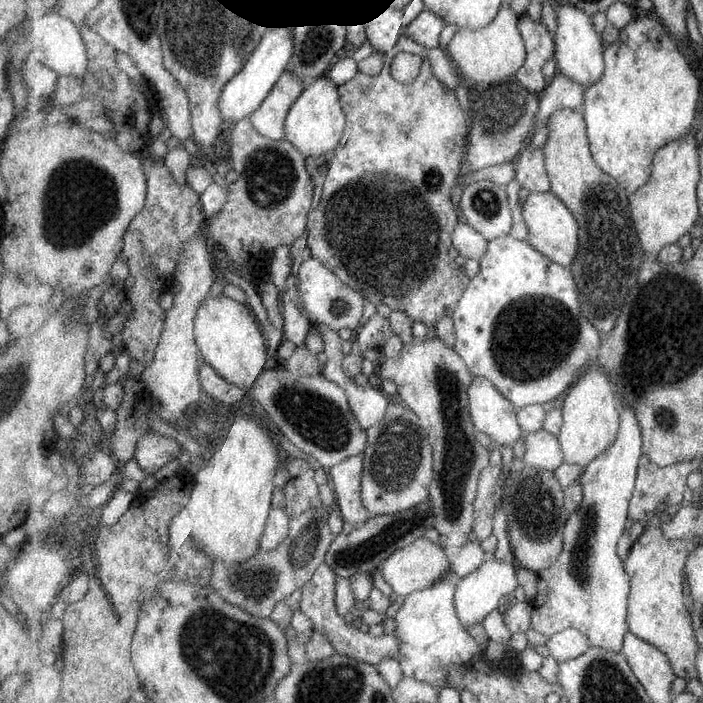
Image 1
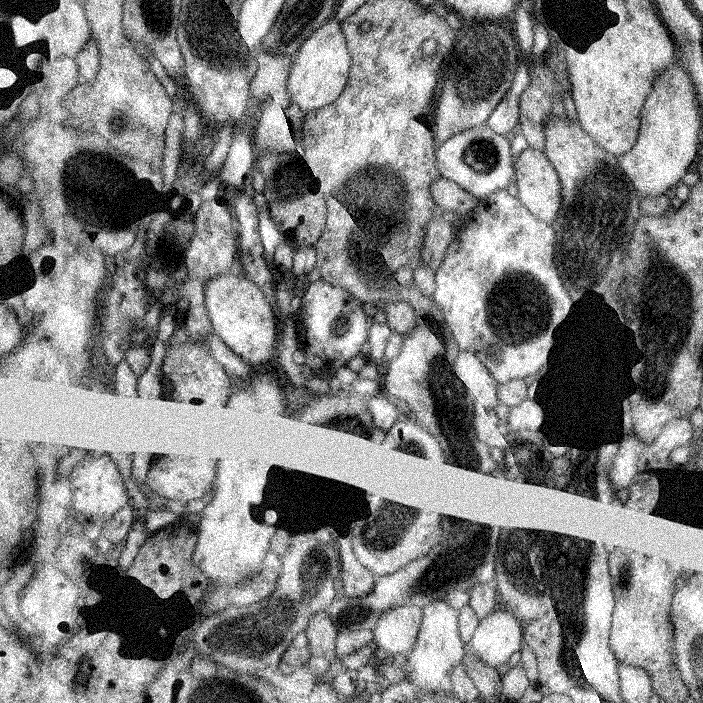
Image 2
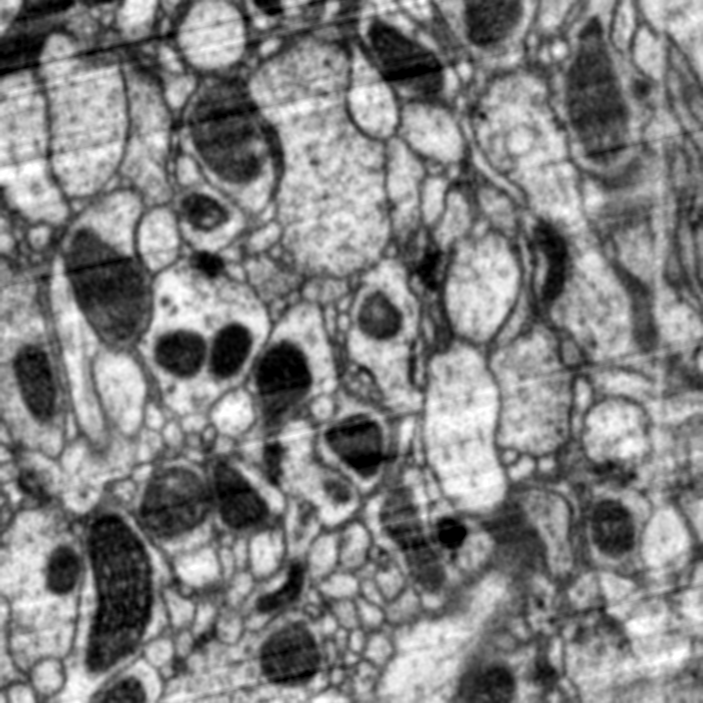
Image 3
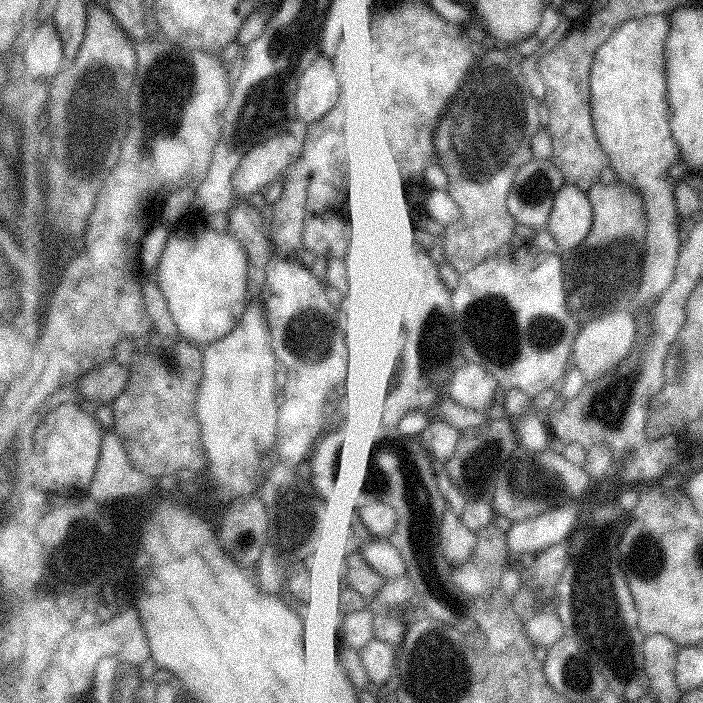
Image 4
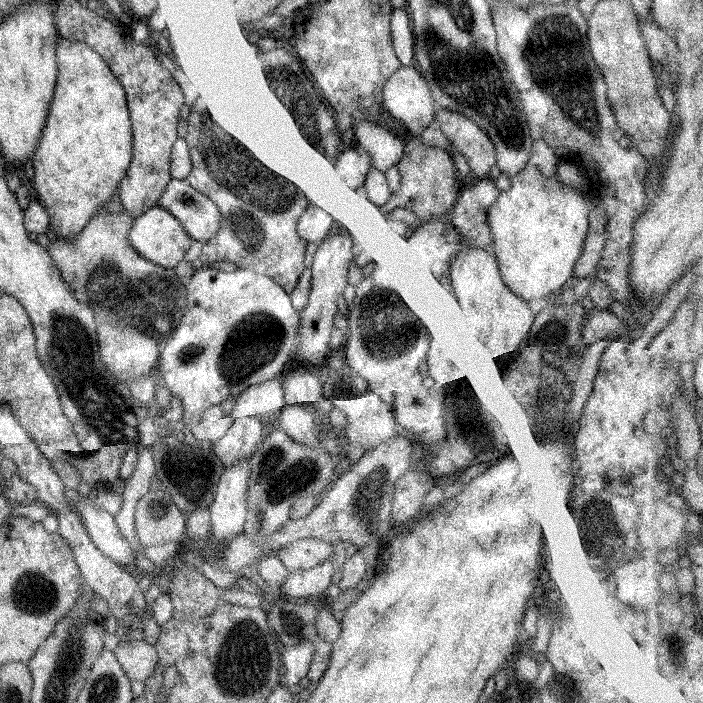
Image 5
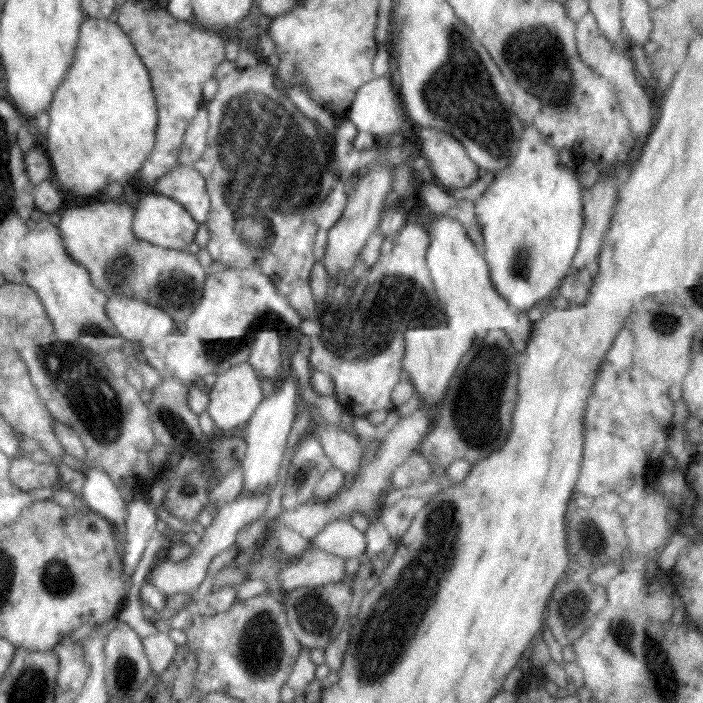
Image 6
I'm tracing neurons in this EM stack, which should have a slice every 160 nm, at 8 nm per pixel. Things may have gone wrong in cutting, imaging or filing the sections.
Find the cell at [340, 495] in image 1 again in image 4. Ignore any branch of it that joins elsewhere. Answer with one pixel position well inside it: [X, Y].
[362, 578]

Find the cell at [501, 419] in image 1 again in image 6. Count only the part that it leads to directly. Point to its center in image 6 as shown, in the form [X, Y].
[234, 394]

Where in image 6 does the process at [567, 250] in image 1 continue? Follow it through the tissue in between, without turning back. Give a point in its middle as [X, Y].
[157, 221]

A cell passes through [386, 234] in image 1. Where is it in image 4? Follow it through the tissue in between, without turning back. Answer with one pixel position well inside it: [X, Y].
[414, 59]

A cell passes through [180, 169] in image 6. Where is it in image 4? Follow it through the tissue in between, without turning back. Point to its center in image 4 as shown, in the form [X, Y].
[531, 203]

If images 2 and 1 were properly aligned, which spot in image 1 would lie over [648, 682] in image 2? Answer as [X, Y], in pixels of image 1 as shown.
[669, 660]

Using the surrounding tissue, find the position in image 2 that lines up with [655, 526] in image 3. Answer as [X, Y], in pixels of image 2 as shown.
[52, 581]

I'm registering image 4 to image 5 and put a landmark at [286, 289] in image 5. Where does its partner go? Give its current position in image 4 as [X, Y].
[459, 270]

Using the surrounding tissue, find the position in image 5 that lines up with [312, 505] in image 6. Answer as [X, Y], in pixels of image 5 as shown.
[291, 519]

